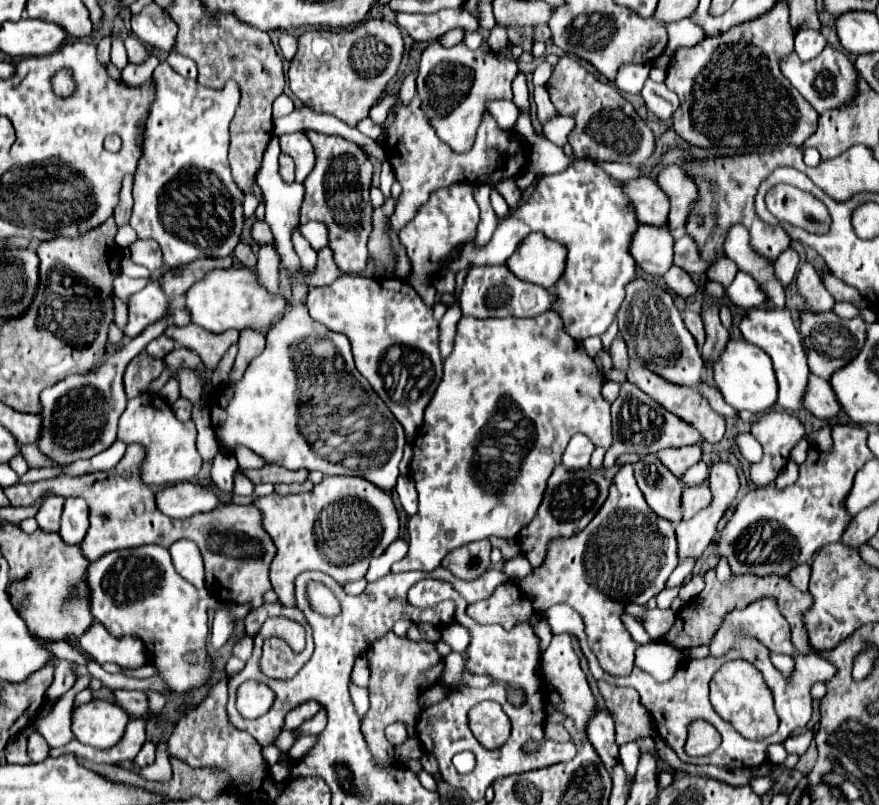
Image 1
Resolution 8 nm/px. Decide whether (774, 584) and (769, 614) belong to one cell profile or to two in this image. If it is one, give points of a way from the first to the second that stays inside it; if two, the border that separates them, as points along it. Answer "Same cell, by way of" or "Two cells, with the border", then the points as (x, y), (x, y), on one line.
Two cells, with the border (730, 612), (736, 608), (745, 608), (746, 604), (753, 601), (773, 598), (776, 601), (780, 614), (783, 614), (786, 622), (790, 625), (794, 646)

